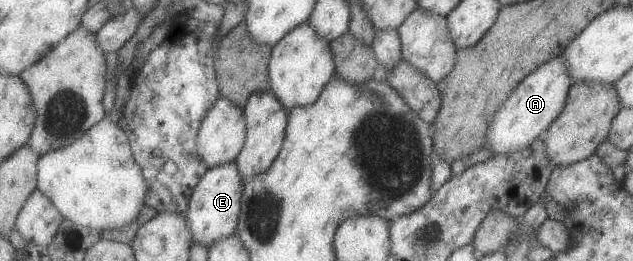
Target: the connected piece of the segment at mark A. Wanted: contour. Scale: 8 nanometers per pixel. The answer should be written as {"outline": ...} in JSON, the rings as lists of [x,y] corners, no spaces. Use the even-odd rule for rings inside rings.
{"outline":[[[562,55],[554,58],[552,61],[545,63],[537,72],[529,75],[515,90],[512,97],[504,104],[492,121],[492,129],[489,129],[488,140],[486,141],[487,148],[490,148],[493,153],[492,157],[511,156],[520,153],[522,150],[530,148],[535,141],[548,132],[548,128],[552,122],[567,107],[568,93],[571,91],[572,77],[568,73],[567,62],[564,61]]]}

